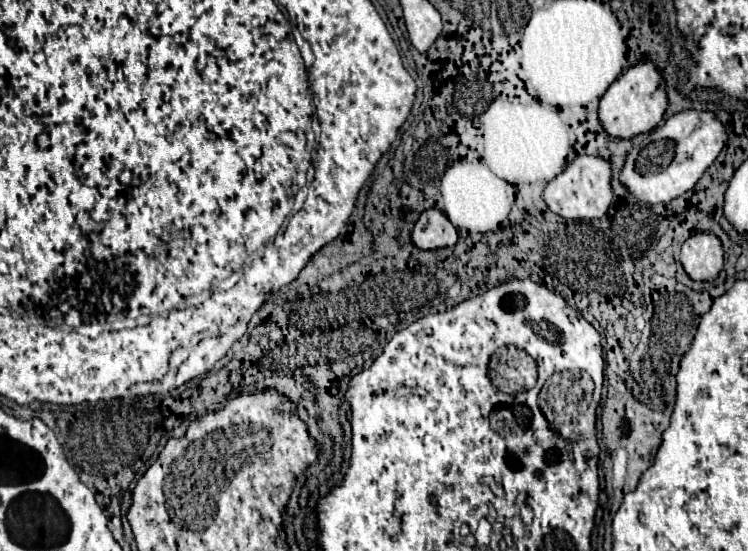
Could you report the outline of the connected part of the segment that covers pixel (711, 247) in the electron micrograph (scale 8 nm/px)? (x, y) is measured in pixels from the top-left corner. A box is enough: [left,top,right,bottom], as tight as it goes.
[680,232,722,282]

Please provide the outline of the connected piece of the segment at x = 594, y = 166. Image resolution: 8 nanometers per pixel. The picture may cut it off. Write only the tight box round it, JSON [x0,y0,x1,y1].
[542,156,614,220]

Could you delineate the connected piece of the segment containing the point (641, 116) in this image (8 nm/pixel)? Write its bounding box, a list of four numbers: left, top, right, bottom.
[598,60,668,138]

